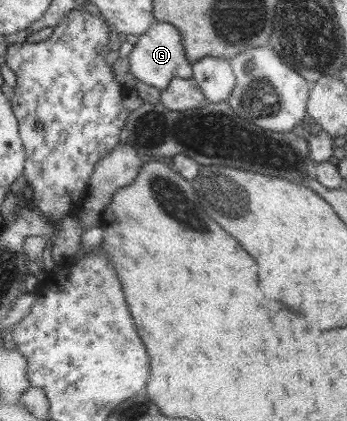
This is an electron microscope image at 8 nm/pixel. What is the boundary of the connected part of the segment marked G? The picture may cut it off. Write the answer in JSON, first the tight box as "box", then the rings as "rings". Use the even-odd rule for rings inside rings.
{"box":[128,22,192,89],"rings":[[[153,22],[151,26],[138,37],[131,54],[128,56],[131,72],[145,84],[155,88],[164,89],[172,81],[179,77],[188,79],[192,77],[192,63],[187,60],[182,45],[180,32],[165,22]]]}

